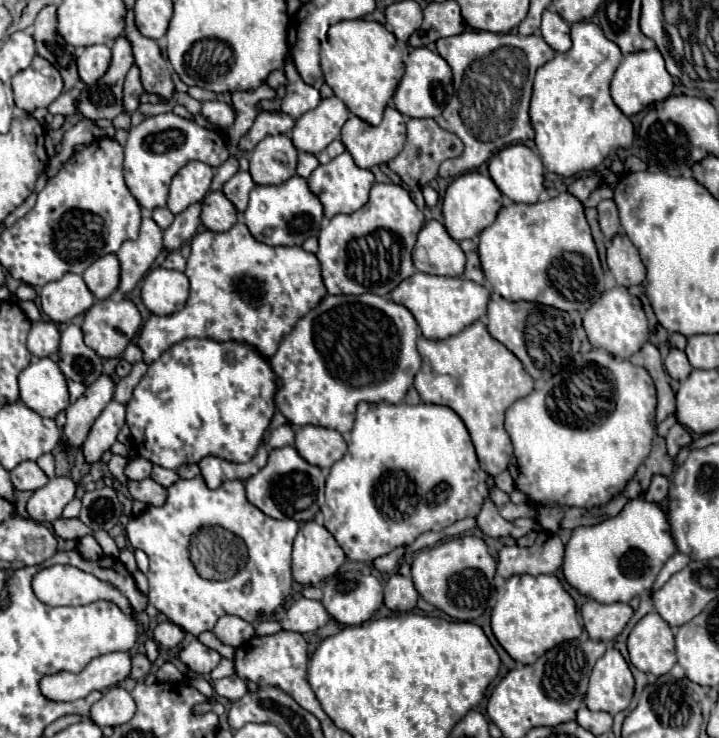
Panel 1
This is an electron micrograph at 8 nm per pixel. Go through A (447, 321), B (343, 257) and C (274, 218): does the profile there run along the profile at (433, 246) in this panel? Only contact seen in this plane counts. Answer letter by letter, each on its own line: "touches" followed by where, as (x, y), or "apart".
A: touches (438, 275)
B: touches (415, 244)
C: apart

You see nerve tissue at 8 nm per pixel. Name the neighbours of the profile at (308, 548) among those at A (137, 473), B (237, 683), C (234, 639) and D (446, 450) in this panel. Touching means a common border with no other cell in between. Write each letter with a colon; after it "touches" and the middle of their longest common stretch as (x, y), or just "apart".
A: apart
B: apart
C: apart
D: touches (335, 539)

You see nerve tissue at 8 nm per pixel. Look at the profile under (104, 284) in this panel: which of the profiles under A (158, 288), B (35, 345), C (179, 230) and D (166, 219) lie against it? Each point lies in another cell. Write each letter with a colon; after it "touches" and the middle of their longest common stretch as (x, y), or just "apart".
A: apart
B: apart
C: apart
D: apart

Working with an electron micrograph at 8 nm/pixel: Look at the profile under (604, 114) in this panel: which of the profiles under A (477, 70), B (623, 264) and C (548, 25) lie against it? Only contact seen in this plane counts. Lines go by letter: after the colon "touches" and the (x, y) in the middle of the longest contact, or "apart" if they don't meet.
A: touches (532, 93)
B: apart
C: touches (570, 42)

